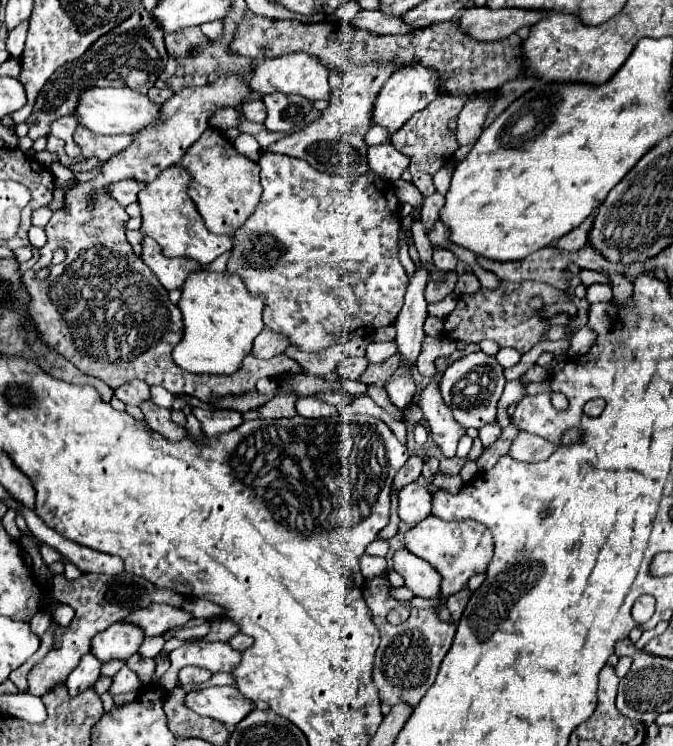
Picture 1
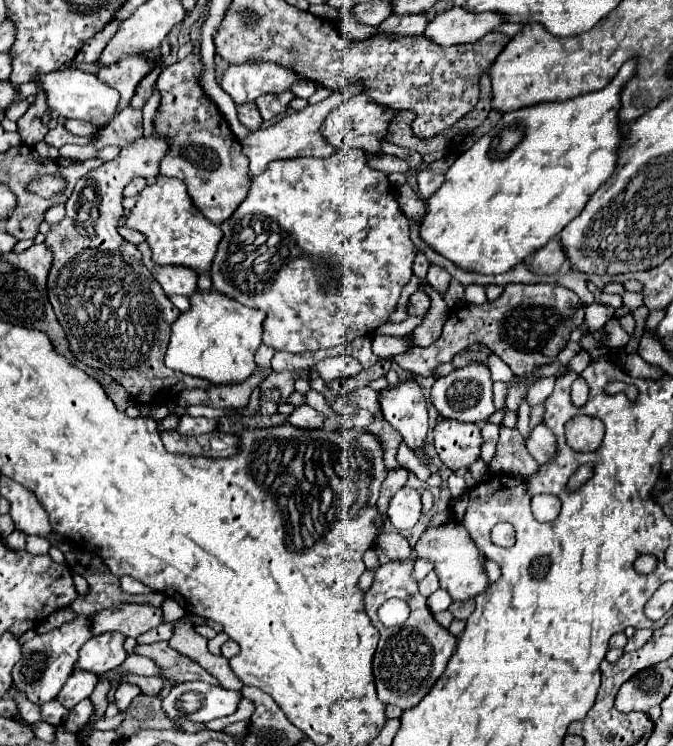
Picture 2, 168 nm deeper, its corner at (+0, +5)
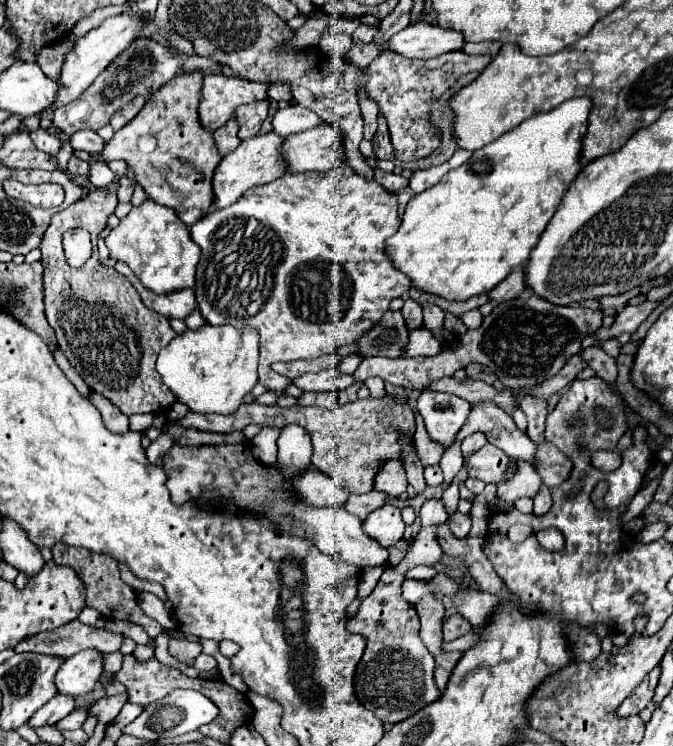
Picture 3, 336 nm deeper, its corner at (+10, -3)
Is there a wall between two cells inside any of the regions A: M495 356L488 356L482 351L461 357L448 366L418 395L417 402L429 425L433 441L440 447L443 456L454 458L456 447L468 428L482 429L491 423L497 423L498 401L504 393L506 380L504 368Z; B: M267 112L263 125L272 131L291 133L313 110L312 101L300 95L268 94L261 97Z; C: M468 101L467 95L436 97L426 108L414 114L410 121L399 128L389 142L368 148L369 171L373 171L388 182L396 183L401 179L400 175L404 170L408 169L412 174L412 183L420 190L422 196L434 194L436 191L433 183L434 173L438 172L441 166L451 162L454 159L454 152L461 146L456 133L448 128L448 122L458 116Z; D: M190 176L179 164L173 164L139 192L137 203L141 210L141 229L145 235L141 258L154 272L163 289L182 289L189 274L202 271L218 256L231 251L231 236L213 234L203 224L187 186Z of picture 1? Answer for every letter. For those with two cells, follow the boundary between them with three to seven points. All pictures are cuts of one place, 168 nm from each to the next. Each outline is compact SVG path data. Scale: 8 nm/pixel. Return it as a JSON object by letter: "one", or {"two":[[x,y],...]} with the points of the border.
{"A":{"two":[[440,374],[438,388],[443,403],[454,419],[460,425],[467,428]]},"B":"one","C":{"two":[[390,141],[409,158],[407,168]]},"D":{"two":[[144,236],[151,237],[166,256],[190,258],[197,261],[203,267]]}}

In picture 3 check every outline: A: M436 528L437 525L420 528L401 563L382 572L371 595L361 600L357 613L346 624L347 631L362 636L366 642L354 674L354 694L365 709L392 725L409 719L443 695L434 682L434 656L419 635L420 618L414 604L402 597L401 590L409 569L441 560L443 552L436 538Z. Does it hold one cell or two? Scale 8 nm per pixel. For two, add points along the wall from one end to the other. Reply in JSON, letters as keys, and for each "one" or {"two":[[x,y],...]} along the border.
{"A":"one"}

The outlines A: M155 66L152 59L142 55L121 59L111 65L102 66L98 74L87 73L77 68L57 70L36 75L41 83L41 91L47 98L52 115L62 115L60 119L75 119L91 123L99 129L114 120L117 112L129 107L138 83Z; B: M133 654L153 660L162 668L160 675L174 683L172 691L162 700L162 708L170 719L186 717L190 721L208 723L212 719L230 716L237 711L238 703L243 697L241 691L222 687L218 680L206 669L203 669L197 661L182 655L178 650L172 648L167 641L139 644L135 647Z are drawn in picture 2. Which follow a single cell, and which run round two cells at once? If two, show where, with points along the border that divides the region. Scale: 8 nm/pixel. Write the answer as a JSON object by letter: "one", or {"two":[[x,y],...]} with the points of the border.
{"A":{"two":[[97,74],[101,80],[118,92],[120,97],[118,108],[120,110]]},"B":{"two":[[174,683],[196,679],[219,684]]}}

